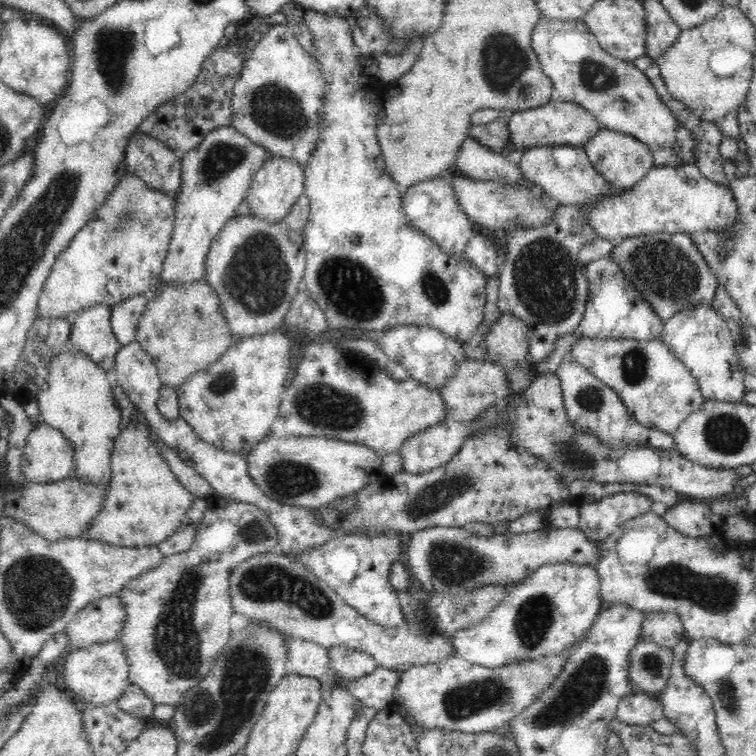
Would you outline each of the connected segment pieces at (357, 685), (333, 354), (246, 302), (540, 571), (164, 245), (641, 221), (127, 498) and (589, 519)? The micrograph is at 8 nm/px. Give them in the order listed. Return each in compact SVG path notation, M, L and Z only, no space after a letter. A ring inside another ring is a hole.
M378 667L373 674L352 680L343 686L350 695L356 697L362 705L371 708L375 714L393 702L398 679L406 670L409 668L392 670Z
M312 342L293 356L294 372L282 394L280 414L268 435L321 436L363 444L384 457L398 452L404 441L446 416L439 391L412 377L397 381L362 354Z
M237 215L226 222L206 257L206 274L203 281L214 289L220 299L221 312L230 327L232 341L238 342L242 337L276 332L283 326L292 299L303 287L305 266L304 238L286 222L270 223L252 215Z
M568 562L542 565L512 588L480 624L458 630L450 641L458 657L492 669L550 657L581 640L600 607L601 582L596 568Z
M126 173L118 181L118 186L108 194L106 204L96 210L94 218L75 234L68 248L54 261L50 276L47 276L42 292L39 292L38 318L73 317L95 304L111 307L126 297L145 293L159 281L164 259L168 256L174 222L175 200L158 190L152 190L134 173Z
M694 163L654 166L632 189L580 208L586 217L594 218L597 237L612 241L653 232L692 234L698 230L718 231L730 240L731 228L738 222L734 192L704 177Z
M136 414L132 424L116 437L111 457L111 482L102 510L89 526L90 538L121 547L157 545L172 536L182 524L197 496L170 470L149 437L147 418Z
M621 490L618 494L579 506L579 527L589 541L606 540L625 522L652 510L652 499L633 490Z

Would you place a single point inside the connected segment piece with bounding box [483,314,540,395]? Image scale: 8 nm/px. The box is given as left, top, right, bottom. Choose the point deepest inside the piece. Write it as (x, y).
(506, 343)

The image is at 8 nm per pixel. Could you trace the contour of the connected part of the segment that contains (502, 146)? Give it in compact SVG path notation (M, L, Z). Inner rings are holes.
M506 109L498 120L483 125L469 125L469 136L476 139L482 146L489 147L497 153L504 153L506 156L517 158L518 153L513 153L509 144L510 133L508 123L514 114L512 109Z

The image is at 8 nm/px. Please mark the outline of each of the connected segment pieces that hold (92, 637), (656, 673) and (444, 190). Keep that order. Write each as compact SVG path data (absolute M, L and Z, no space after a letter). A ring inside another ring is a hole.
M119 592L90 602L66 625L70 649L119 640L125 618Z
M640 640L630 651L630 681L639 692L664 692L673 664L673 650Z
M448 175L428 180L408 188L402 196L402 213L407 224L434 241L448 255L462 255L470 243L472 232L475 230L470 218L460 209L460 203L454 195L454 187L450 185Z

